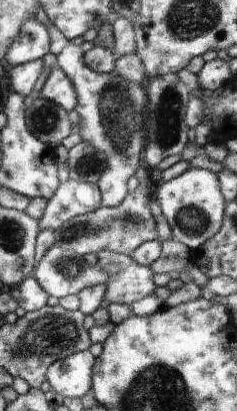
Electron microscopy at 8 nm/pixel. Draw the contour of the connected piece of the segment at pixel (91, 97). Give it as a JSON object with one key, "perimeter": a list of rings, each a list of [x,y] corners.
{"perimeter":[[[67,44],[56,56],[61,69],[66,71],[78,93],[77,113],[80,117],[81,140],[107,157],[105,168],[96,186],[101,192],[102,207],[116,207],[126,200],[129,172],[137,170],[143,150],[143,110],[150,108],[150,98],[143,92],[143,82],[127,82],[119,74],[98,73],[85,65],[84,53],[75,44]]]}

